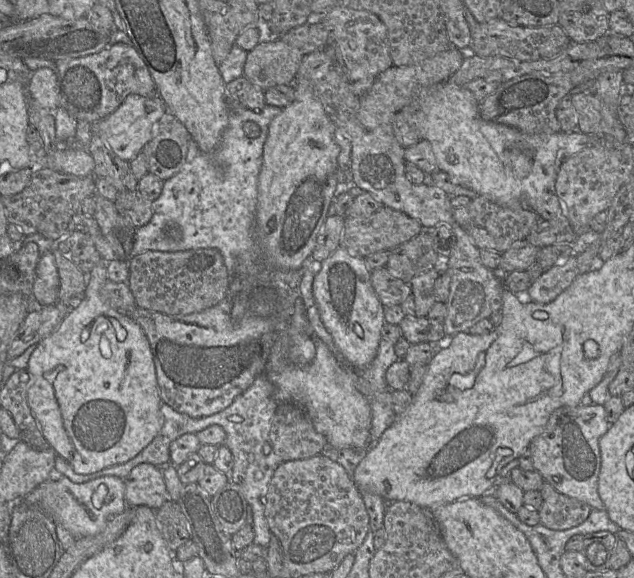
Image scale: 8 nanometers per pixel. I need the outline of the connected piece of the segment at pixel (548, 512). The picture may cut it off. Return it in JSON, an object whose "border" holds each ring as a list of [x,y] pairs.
{"border":[[[546,481],[540,493],[543,498],[538,510],[540,524],[552,530],[567,530],[580,525],[593,509],[585,502],[558,492]]]}

